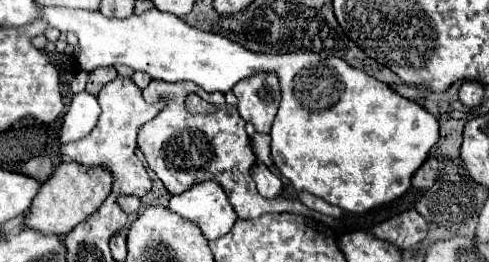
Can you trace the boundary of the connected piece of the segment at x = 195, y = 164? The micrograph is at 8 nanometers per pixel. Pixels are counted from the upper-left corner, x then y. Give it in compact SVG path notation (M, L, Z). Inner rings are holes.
M153 79L143 89L143 97L149 103L161 103L163 107L153 121L139 127L137 143L149 169L163 181L171 195L183 193L191 185L201 181L217 181L227 193L239 219L257 219L267 213L297 213L305 217L315 217L317 221L343 233L343 225L337 219L305 207L297 199L297 192L289 185L285 185L282 195L277 199L265 199L257 193L249 173L251 165L255 163L255 155L251 149L251 139L245 133L245 121L235 107L227 107L223 93L201 91L201 87L197 87L195 83L165 83ZM189 93L201 95L203 99L213 103L217 111L213 115L189 115L189 111L185 109L185 97Z

